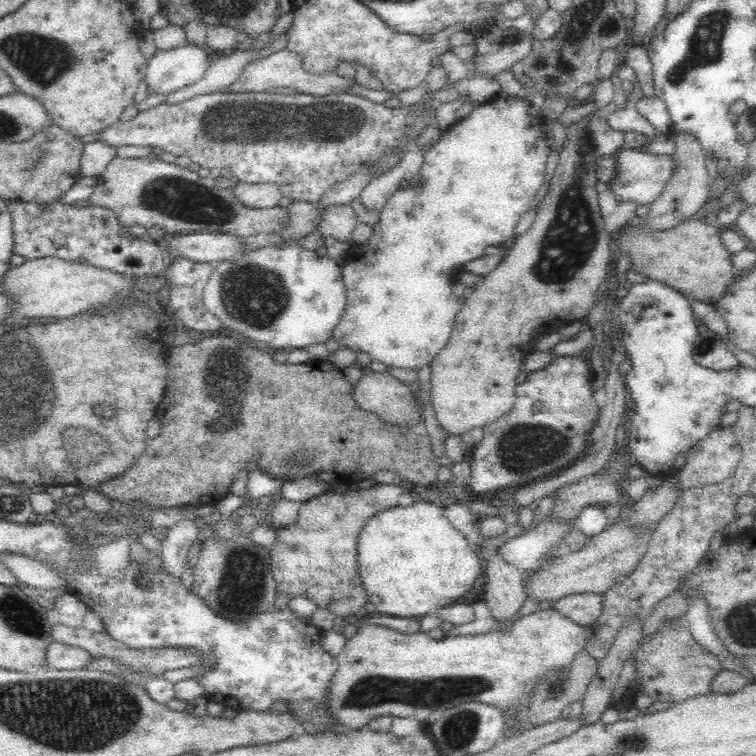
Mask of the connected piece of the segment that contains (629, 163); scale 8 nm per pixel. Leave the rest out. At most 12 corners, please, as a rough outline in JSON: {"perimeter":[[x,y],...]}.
{"perimeter":[[622,148],[608,182],[617,201],[648,206],[676,171],[672,156]]}

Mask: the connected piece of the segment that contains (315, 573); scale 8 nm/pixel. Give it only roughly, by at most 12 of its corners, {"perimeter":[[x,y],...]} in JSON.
{"perimeter":[[404,480],[322,493],[276,529],[271,574],[343,618],[369,602],[358,536]]}

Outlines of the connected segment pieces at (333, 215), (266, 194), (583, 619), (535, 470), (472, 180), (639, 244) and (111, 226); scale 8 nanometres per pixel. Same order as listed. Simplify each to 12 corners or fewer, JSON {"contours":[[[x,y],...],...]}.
{"contours":[[[348,204],[330,206],[317,231],[348,242],[357,214]],[[239,182],[230,188],[248,208],[278,206],[283,194],[272,183]],[[603,593],[569,594],[552,606],[588,627],[604,608]],[[558,356],[483,427],[469,490],[574,468],[594,444],[597,378]],[[475,104],[344,266],[333,340],[431,364],[451,289],[545,183],[543,117]],[[638,221],[617,238],[630,270],[715,305],[737,280],[721,228]],[[9,203],[13,254],[158,276],[156,242],[102,206]]]}

